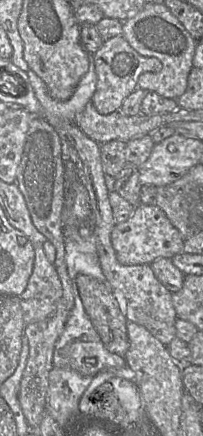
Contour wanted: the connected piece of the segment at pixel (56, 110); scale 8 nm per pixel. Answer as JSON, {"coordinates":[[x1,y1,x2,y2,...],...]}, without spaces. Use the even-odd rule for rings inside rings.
{"coordinates":[[93,55,89,57,89,69,79,82,74,94,67,101,58,101,51,97,45,83,31,69,27,72,44,119,57,131,63,142,63,127,78,122,78,115,91,102,94,95,97,75]]}

